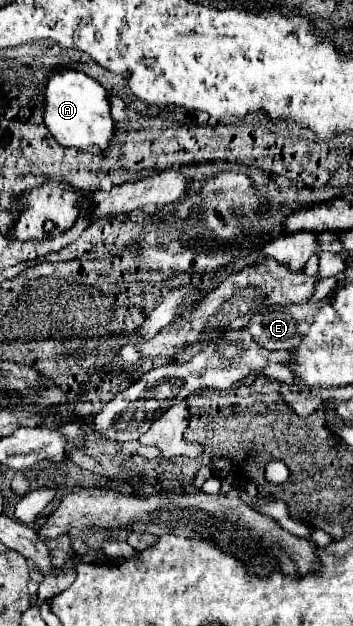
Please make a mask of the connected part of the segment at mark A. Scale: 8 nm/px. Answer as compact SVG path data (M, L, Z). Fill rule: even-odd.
M52 70L50 72L48 82L44 86L44 124L50 130L50 134L58 140L58 144L68 146L68 148L82 148L92 154L102 154L114 134L114 120L110 116L106 90L96 80L92 80L90 76L78 70Z

